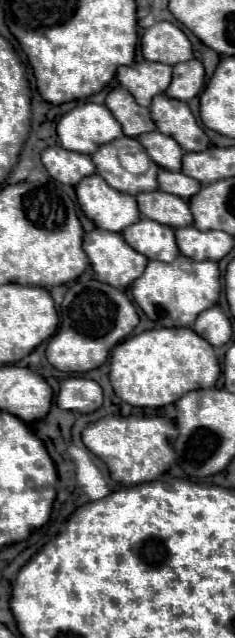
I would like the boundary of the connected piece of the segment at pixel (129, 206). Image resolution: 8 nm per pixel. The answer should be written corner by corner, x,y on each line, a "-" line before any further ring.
99,174
83,178
75,190
83,214
101,230
121,232
141,218
135,196
111,188

